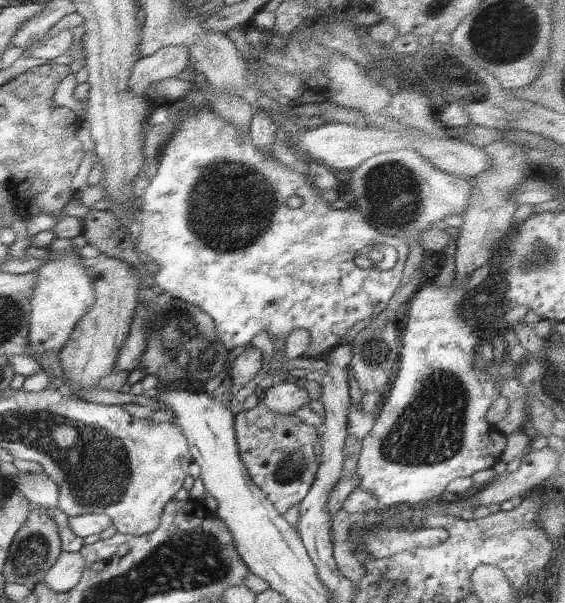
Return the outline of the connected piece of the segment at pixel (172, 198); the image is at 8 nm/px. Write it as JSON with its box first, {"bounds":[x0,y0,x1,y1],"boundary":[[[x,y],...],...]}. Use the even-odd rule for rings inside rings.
{"bounds":[135,107,410,359],"boundary":[[[211,107],[203,108],[203,110],[195,110],[193,114],[187,114],[185,118],[181,118],[178,125],[171,136],[171,140],[167,140],[165,148],[158,155],[158,167],[154,172],[155,176],[150,178],[147,188],[139,198],[139,207],[141,214],[138,216],[138,222],[142,227],[142,234],[139,239],[135,240],[136,251],[151,253],[150,261],[157,263],[157,273],[154,274],[154,282],[171,297],[177,298],[179,301],[199,306],[203,312],[206,312],[215,322],[215,330],[219,336],[218,342],[224,348],[229,350],[241,347],[243,345],[251,346],[251,342],[259,332],[267,332],[272,342],[277,338],[287,338],[293,330],[307,330],[311,336],[311,344],[307,348],[305,354],[311,359],[318,359],[320,355],[327,353],[330,349],[335,349],[344,334],[349,332],[357,322],[376,317],[381,311],[387,310],[387,305],[391,304],[391,298],[401,286],[405,263],[410,254],[409,244],[407,241],[399,237],[391,237],[381,235],[374,225],[367,221],[367,218],[356,209],[334,210],[330,204],[323,199],[322,191],[317,187],[311,187],[308,181],[308,172],[300,173],[294,171],[285,164],[281,164],[279,160],[272,154],[263,154],[261,148],[257,148],[253,144],[250,130],[241,131],[234,124],[219,116],[211,110]],[[289,198],[299,198],[301,204],[297,208],[287,206]],[[378,244],[392,245],[398,251],[398,262],[392,270],[381,271],[380,269],[361,270],[354,264],[354,258],[363,252],[367,247]]]}

